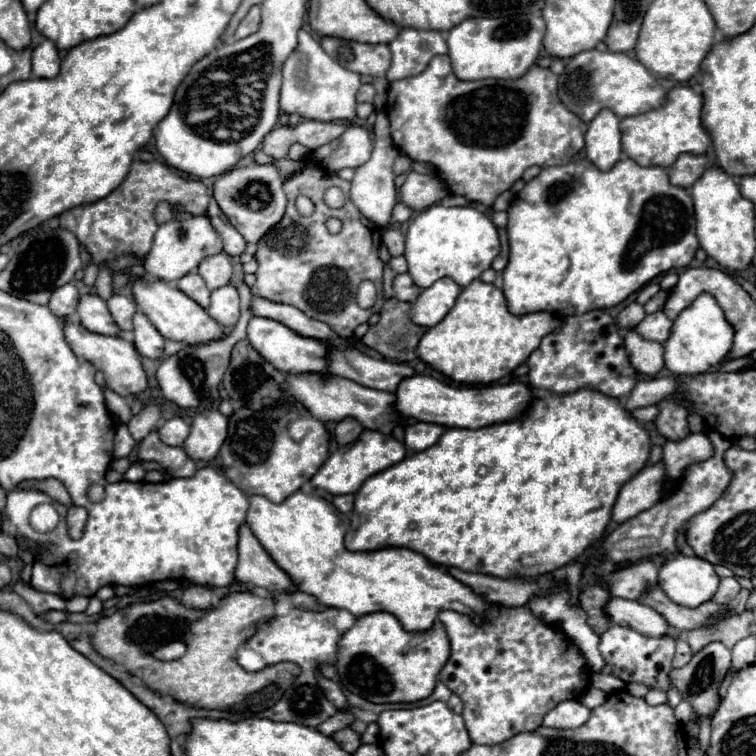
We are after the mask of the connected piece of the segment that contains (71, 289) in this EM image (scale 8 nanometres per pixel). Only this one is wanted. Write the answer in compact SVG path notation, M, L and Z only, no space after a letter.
M64 284L56 292L52 292L52 298L50 298L48 308L50 308L52 314L66 318L66 316L70 316L70 314L76 312L78 298L80 298L78 288L74 284Z

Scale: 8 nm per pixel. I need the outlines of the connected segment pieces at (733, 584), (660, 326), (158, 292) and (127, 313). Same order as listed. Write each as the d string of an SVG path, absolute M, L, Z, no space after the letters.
M722 578L720 580L720 588L718 588L718 592L714 594L714 602L718 602L718 604L728 604L730 600L734 600L736 598L736 594L740 592L740 584L738 584L738 580L736 578Z
M654 312L654 314L646 314L644 320L634 330L640 332L644 340L666 342L670 336L670 328L672 328L672 320L668 320L664 312Z
M148 276L136 278L132 282L132 292L134 292L134 300L138 308L150 318L150 322L158 328L158 332L164 338L184 342L184 344L204 344L204 340L224 338L222 324L216 324L216 320L212 320L212 316L208 316L208 312L200 308L200 304L196 304L192 298L188 298L178 288L168 286L164 280L154 280Z
M114 294L110 300L108 300L108 310L120 330L120 334L128 334L132 332L132 316L136 312L136 304L134 300L122 296L122 294Z

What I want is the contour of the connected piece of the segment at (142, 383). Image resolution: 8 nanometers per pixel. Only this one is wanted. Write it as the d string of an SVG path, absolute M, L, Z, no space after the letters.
M74 322L74 324L68 324L64 328L64 334L66 334L66 340L72 348L72 352L88 362L92 362L98 370L104 372L104 378L106 378L106 386L110 390L114 390L116 394L120 396L136 396L140 392L146 390L148 386L148 376L140 364L140 354L136 352L136 346L128 340L124 340L122 336L104 336L104 334L94 334L86 328L82 328L80 322Z

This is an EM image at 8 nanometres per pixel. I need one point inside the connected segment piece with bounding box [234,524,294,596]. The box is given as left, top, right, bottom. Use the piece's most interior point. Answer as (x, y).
(255, 566)

